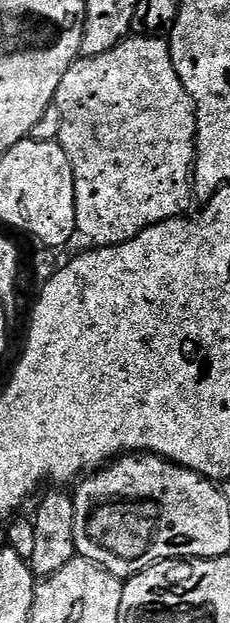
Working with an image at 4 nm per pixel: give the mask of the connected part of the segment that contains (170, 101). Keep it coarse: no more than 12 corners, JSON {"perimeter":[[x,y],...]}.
{"perimeter":[[166,39],[76,60],[54,108],[83,254],[193,201]]}

